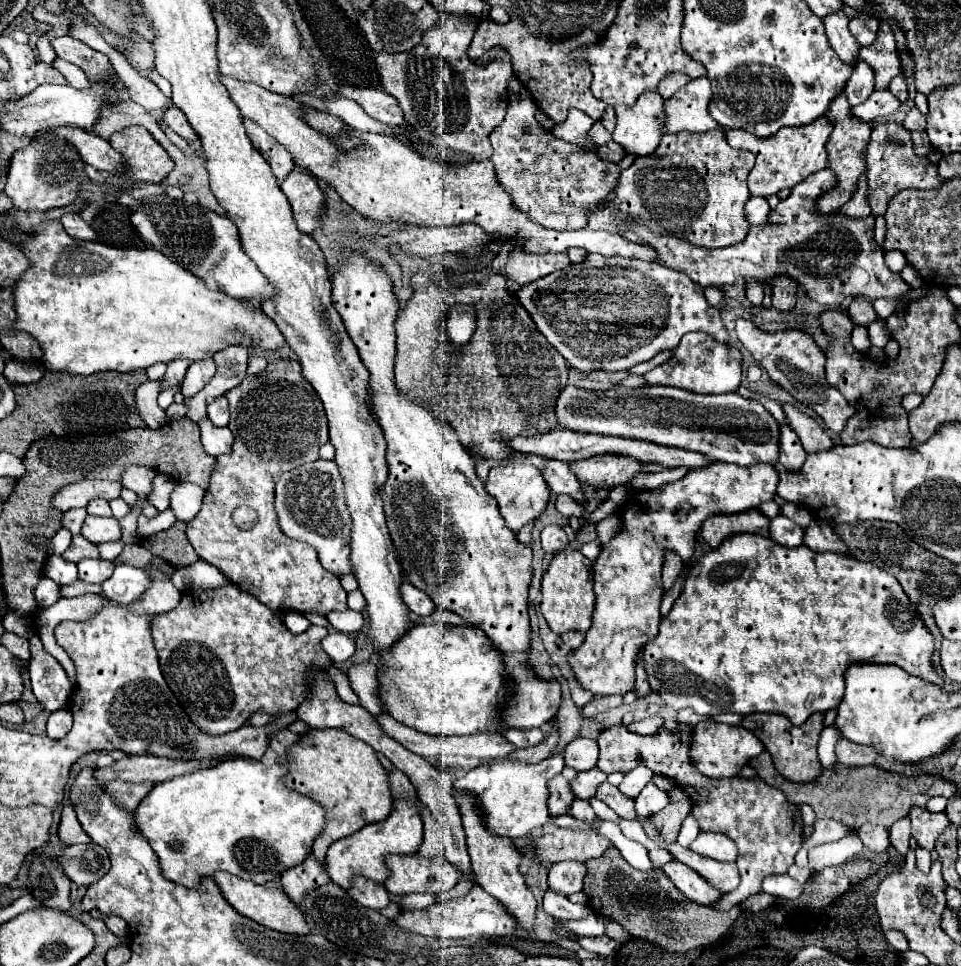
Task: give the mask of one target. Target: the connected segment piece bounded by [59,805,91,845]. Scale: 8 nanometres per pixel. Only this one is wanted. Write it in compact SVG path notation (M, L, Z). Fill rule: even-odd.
M71 805L63 807L61 825L59 825L59 839L63 843L67 843L67 845L73 845L73 843L91 843L91 839L87 837L87 833L79 825L75 809Z

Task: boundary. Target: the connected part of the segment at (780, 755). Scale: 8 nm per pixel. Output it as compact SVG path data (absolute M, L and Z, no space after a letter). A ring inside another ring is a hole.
M753 713L743 719L743 727L751 729L759 741L765 745L765 749L771 753L775 769L789 781L793 783L805 783L805 781L815 781L819 773L823 773L823 767L817 759L817 741L823 731L823 713L813 713L803 725L791 725L787 717L779 713Z

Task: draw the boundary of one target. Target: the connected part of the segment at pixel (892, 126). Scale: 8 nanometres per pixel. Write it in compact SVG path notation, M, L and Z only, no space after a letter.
M883 121L879 123L869 141L867 149L867 203L871 205L873 217L885 215L887 203L893 195L897 195L903 189L937 189L945 183L945 179L939 177L937 163L933 163L929 157L919 157L913 151L911 133L895 121Z

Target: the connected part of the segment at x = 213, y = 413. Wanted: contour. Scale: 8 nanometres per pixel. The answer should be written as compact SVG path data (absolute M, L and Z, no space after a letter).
M219 397L213 403L207 405L207 415L213 421L215 427L227 427L229 423L229 407L227 407L227 399Z

